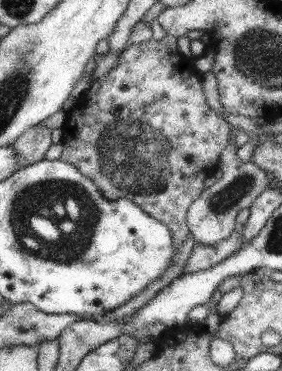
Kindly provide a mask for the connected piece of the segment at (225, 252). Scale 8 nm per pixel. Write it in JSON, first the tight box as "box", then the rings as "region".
{"box":[179,226,242,276],"region":[[[239,226],[228,240],[222,241],[215,246],[201,246],[197,244],[193,247],[191,255],[179,276],[189,274],[190,272],[197,272],[198,270],[213,268],[217,264],[220,264],[221,261],[231,257],[241,246],[242,234]]]}

